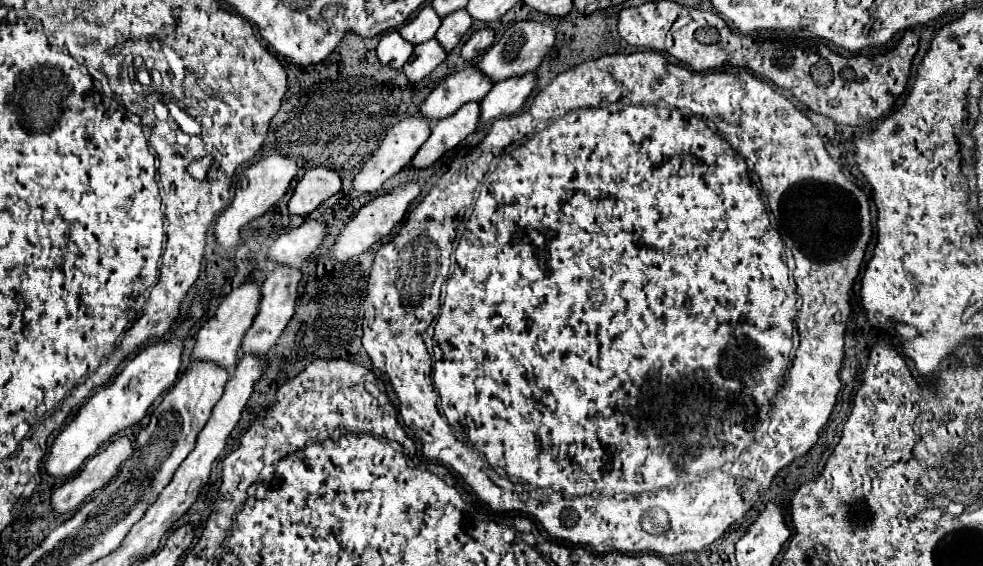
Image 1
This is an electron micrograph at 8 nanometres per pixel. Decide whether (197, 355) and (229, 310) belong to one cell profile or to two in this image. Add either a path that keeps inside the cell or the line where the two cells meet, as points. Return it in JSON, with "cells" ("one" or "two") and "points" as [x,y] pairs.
{"cells":"one","points":[[229,327],[235,311]]}

